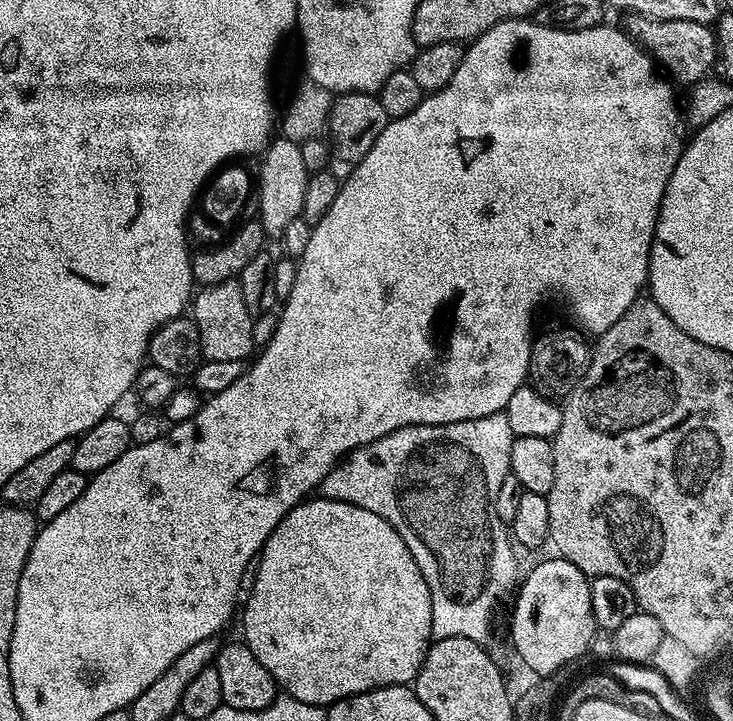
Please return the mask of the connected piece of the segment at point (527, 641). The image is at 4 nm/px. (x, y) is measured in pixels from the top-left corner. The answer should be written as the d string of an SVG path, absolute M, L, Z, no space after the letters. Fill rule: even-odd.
M563 558L544 560L518 584L520 593L512 608L512 644L520 660L535 675L548 678L571 660L585 655L590 638L598 630L590 606L590 580L578 566Z

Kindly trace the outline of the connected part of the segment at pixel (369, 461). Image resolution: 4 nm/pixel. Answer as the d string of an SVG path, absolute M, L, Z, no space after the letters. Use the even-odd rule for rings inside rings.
M503 412L470 422L406 426L348 453L320 483L318 492L323 499L362 506L362 510L371 510L378 518L386 518L386 522L402 534L402 542L410 546L418 570L428 577L432 635L436 640L457 636L484 644L492 632L496 603L507 594L512 582L517 581L517 549L510 539L506 521L498 518L498 510L494 510L494 498L498 498L502 478L510 475L513 439L510 422L506 422Z

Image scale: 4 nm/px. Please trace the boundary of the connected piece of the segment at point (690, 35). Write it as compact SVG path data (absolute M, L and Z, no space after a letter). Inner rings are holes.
M635 14L625 15L623 19L624 31L652 57L661 69L665 68L663 71L677 85L691 86L699 80L709 79L711 72L708 71L717 67L716 33L709 25L685 20L652 20L649 16Z

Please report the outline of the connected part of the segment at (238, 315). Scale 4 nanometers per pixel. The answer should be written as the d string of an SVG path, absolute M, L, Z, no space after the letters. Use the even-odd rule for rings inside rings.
M236 280L201 287L191 301L190 319L196 325L196 331L200 333L200 351L205 361L220 359L247 361L253 355L254 318L250 310L246 310L246 302L242 298L242 290Z

